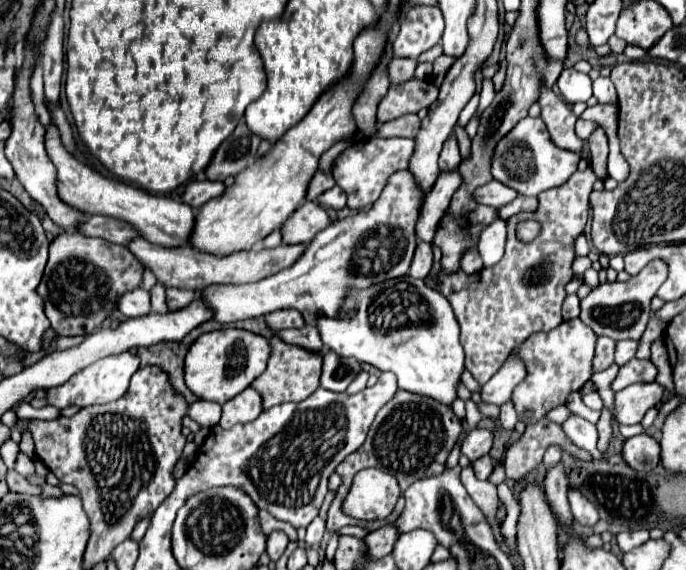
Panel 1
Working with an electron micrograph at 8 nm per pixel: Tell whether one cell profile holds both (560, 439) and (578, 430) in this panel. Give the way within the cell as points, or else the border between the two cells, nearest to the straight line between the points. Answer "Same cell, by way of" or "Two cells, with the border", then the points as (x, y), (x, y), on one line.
Two cells, with the border (562, 426), (565, 434), (575, 443), (575, 446), (588, 450), (593, 455), (594, 460)

